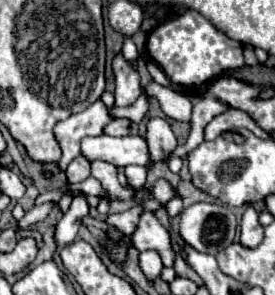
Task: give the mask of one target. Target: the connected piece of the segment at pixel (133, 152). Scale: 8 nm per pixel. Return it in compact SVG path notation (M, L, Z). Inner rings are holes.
M140 135L132 137L84 137L80 141L80 155L88 161L108 161L116 167L126 165L146 165L148 161L148 147L146 139Z

